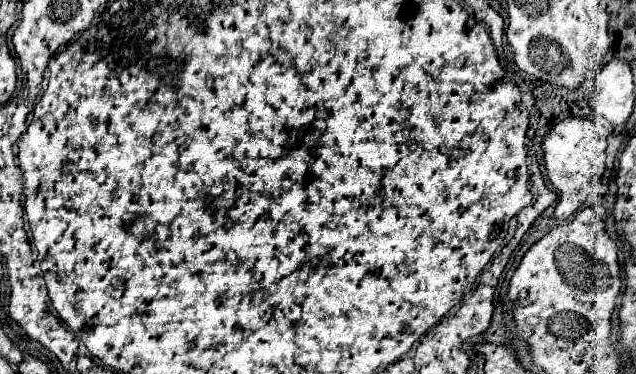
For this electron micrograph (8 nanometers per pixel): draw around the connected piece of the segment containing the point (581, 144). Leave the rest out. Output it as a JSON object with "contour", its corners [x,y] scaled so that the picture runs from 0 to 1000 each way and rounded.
{"contour":[[[896,313],[868,334],[852,398],[855,436],[868,495],[881,511],[881,537],[871,559],[871,586],[893,586],[931,516],[937,489],[947,489],[950,473],[950,430],[953,430],[953,366],[956,356],[940,356],[931,318]]]}

